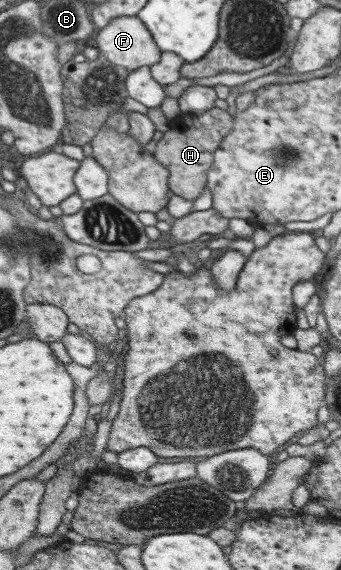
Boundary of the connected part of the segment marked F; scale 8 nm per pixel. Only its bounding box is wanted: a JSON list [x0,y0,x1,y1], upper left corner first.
[97,16,160,71]

